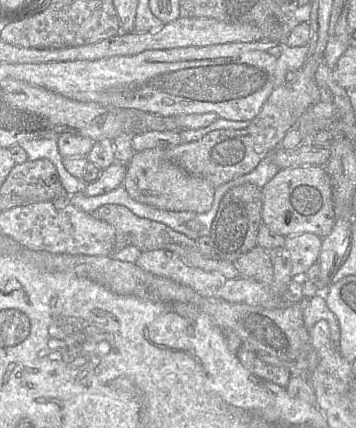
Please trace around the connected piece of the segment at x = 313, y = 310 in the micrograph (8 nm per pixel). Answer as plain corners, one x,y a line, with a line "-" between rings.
319,292
314,297
302,299
297,303
301,307
305,327
311,329
318,321
326,320
330,330
330,338
335,347
340,340
340,326
336,316
330,311
325,300
325,294

